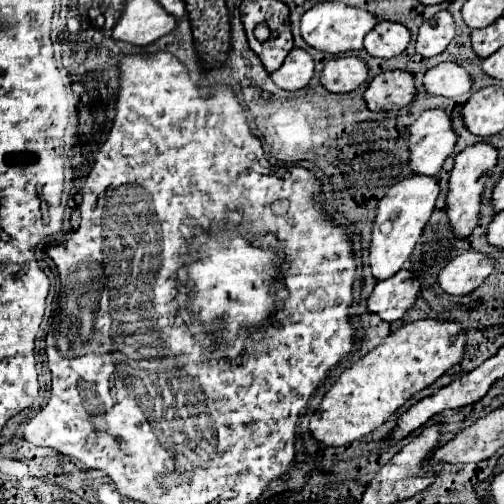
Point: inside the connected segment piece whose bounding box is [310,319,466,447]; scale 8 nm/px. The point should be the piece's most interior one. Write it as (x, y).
(378, 384)

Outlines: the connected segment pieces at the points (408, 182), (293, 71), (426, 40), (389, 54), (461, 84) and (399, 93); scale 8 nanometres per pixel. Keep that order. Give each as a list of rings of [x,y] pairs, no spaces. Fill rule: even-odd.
[[[412,175],[412,177],[402,179],[394,187],[390,187],[390,191],[380,199],[378,213],[372,223],[372,241],[370,241],[370,269],[372,269],[372,277],[376,281],[384,281],[384,279],[396,275],[404,267],[404,263],[410,259],[412,249],[418,243],[422,229],[434,211],[438,193],[440,193],[440,187],[438,187],[436,177]],[[384,221],[392,223],[392,231],[386,235],[378,233],[378,227]]]
[[[294,47],[280,69],[276,69],[270,77],[284,91],[304,89],[314,75],[314,59],[304,51]]]
[[[440,11],[420,25],[416,39],[416,53],[420,53],[422,57],[436,57],[450,45],[452,37],[454,37],[454,19],[448,11]]]
[[[380,21],[364,39],[364,49],[372,57],[392,59],[400,55],[410,43],[410,31],[400,23]]]
[[[444,61],[430,67],[424,75],[424,91],[438,97],[462,97],[470,91],[472,79],[466,69],[454,61]]]
[[[386,71],[374,77],[364,93],[370,111],[402,109],[414,99],[414,77],[408,71]]]

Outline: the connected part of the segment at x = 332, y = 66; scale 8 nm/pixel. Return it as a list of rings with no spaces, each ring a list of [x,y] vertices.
[[[358,57],[330,59],[320,73],[320,83],[330,93],[350,93],[360,85],[364,85],[366,79],[368,67]]]

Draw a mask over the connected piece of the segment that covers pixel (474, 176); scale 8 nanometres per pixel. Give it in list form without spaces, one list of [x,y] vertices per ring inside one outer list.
[[[476,143],[456,155],[454,169],[448,181],[448,199],[446,199],[446,215],[452,231],[456,231],[456,239],[468,239],[472,229],[478,225],[478,213],[482,207],[480,193],[484,191],[482,175],[488,175],[496,167],[496,159],[498,151],[488,143]]]

